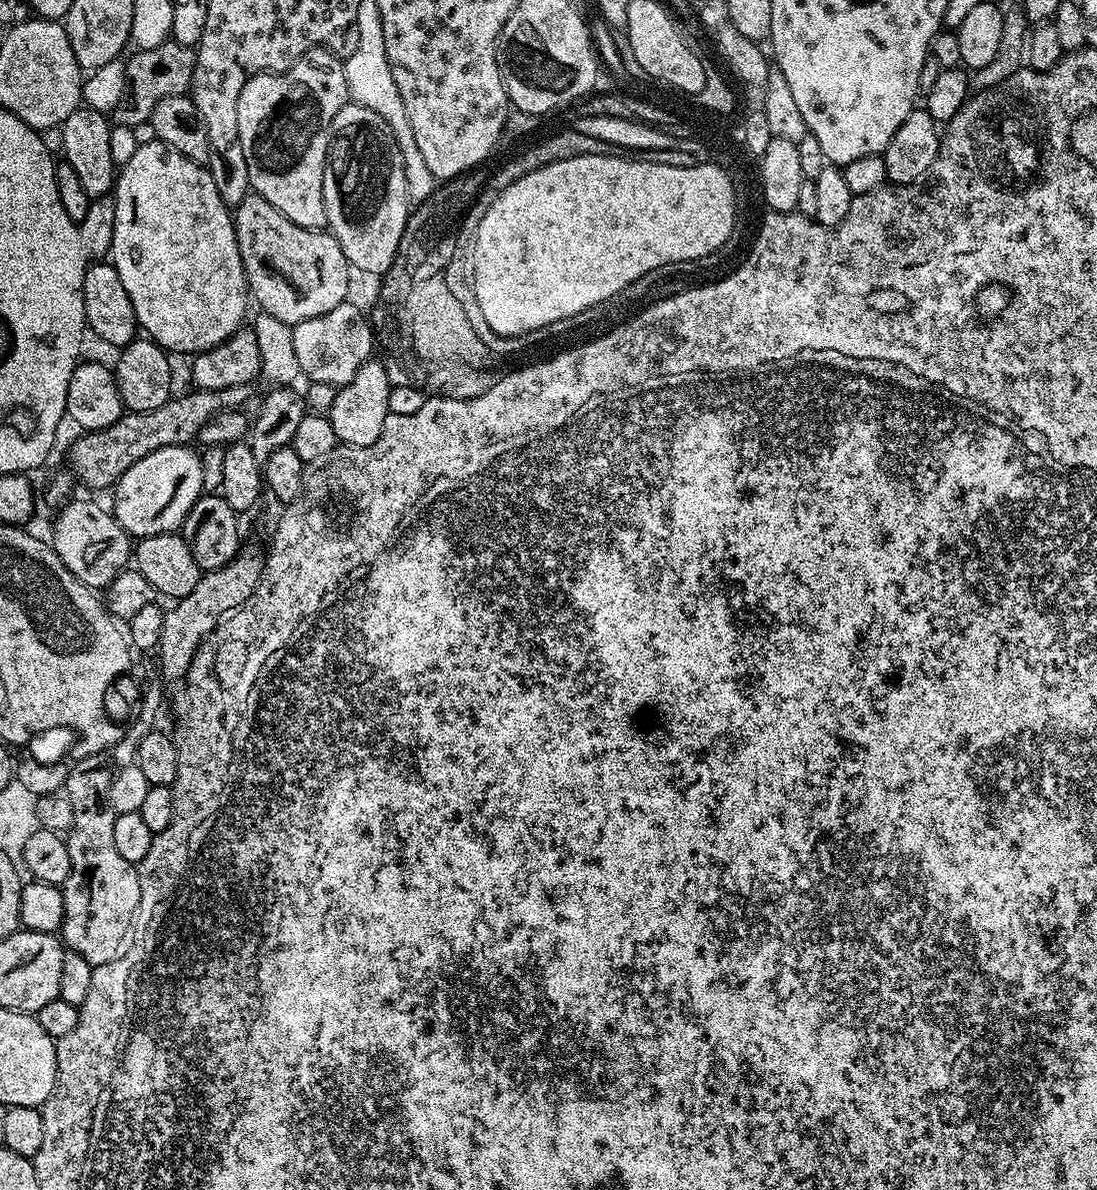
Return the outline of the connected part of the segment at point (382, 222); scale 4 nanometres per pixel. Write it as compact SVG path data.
M351 102L344 104L338 114L334 114L334 122L328 131L328 161L324 164L324 185L322 194L326 202L327 227L342 246L342 254L346 254L349 265L360 272L369 272L380 278L390 270L395 254L406 230L410 201L406 190L406 166L402 158L402 150L394 138L394 130L386 126L374 110L366 110L366 106L358 106Z

